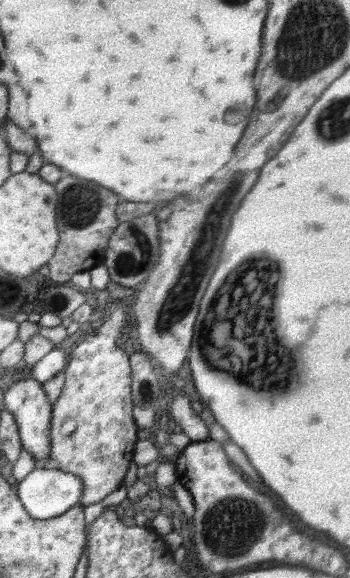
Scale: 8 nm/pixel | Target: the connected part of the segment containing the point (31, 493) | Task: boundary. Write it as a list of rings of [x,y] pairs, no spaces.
[[[58,469],[31,471],[18,483],[27,513],[38,520],[57,517],[80,502],[83,482],[79,476]]]

